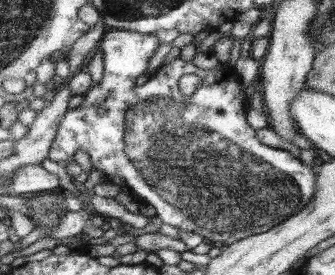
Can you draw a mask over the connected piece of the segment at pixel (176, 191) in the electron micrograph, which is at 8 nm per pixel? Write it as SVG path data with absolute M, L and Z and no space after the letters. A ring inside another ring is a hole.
M112 30L103 34L102 41L100 40L97 48L102 48L103 57L101 61L104 64L104 71L102 79L98 83L92 83L90 89L83 94L84 101L77 108L70 108L60 121L60 127L56 129L56 138L52 141L52 147L47 158L51 161L67 164L75 160L74 153L76 150L86 150L90 154L90 163L96 170L104 173L104 175L120 176L122 180L126 181L126 185L130 192L136 194L139 202L150 204L155 207L156 216L162 220L163 223L175 226L178 230L189 230L200 234L205 241L214 245L231 245L240 239L251 237L253 234L260 234L270 229L274 229L282 221L289 216L295 215L298 211L304 209L308 205L308 201L314 195L314 185L316 185L316 172L310 167L303 164L298 157L295 157L290 152L280 149L272 149L271 146L262 144L259 138L256 137L256 130L246 122L246 108L244 108L244 94L238 82L238 76L234 72L234 68L230 67L230 62L224 65L224 68L218 70L204 70L198 68L192 61L182 60L180 55L169 64L163 64L154 72L150 82L145 82L144 86L140 86L140 100L135 100L134 82L148 70L148 62L154 56L156 46L160 46L158 38L154 35L139 34L138 32L131 32L126 30ZM184 74L196 74L202 78L202 84L196 89L192 95L184 95L178 88L178 80Z

